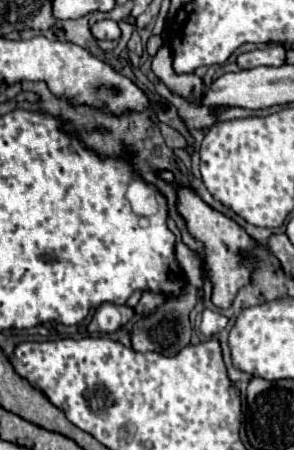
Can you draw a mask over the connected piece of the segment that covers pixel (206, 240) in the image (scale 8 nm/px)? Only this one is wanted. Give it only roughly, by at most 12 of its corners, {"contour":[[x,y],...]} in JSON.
{"contour":[[157,171],[179,193],[177,211],[203,243],[213,305],[231,307],[251,281],[239,249],[251,237],[209,207],[171,171]]}

